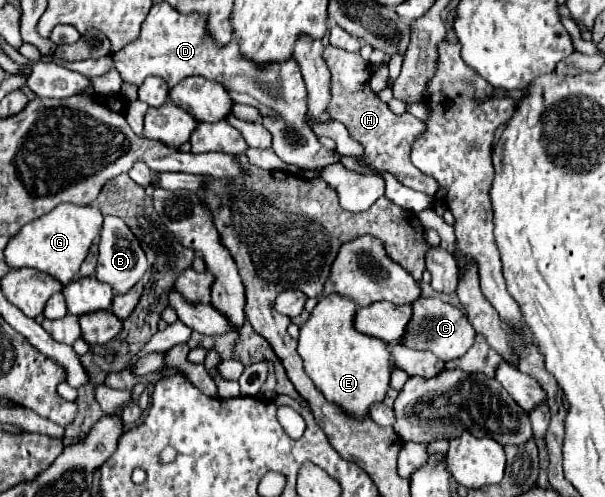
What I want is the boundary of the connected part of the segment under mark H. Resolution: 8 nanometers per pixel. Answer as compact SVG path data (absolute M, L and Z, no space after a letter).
M328 45L324 49L324 61L332 73L332 83L330 83L330 93L332 93L332 117L340 123L346 125L350 135L360 141L366 149L364 159L372 163L374 167L382 171L390 171L402 185L422 191L428 197L434 197L438 191L436 179L424 175L420 169L416 169L410 161L410 151L416 139L424 133L424 123L416 119L414 115L394 115L384 101L378 99L378 95L372 93L368 81L368 63L360 57L360 53L348 53L342 49L336 49Z

